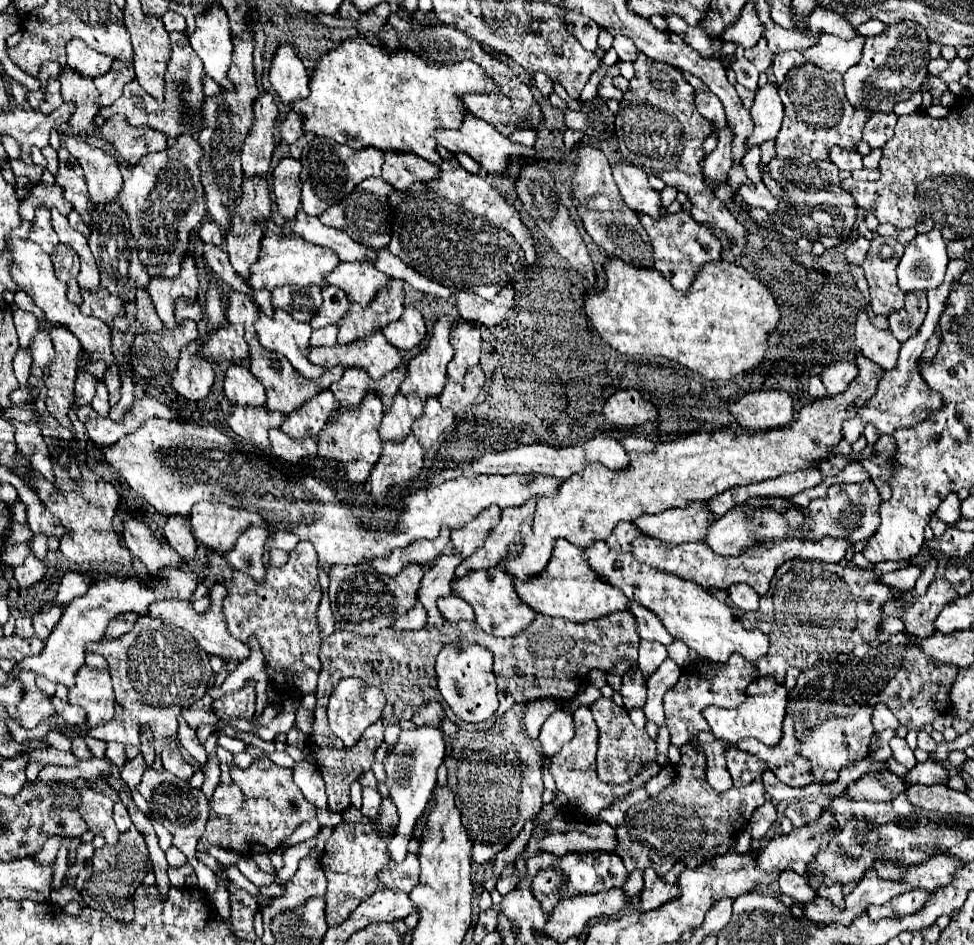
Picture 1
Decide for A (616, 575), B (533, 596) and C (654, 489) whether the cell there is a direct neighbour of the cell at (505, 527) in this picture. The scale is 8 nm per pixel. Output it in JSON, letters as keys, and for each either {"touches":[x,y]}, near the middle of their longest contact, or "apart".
{"A":"apart","B":"apart","C":{"touches":[521,534]}}

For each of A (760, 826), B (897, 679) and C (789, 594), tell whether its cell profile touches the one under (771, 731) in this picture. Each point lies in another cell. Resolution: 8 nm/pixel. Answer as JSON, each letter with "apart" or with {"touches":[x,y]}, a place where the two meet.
{"A":"apart","B":{"touches":[757,738]},"C":{"touches":[772,677]}}

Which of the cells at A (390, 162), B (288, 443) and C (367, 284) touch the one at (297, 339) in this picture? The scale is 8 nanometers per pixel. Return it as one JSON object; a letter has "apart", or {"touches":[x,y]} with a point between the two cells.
{"A":"apart","B":"apart","C":"apart"}

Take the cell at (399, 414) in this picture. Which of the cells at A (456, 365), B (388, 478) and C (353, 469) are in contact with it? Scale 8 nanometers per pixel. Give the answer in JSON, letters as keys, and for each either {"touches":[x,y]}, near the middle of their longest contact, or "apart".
{"A":"apart","B":{"touches":[397,441]},"C":{"touches":[379,427]}}

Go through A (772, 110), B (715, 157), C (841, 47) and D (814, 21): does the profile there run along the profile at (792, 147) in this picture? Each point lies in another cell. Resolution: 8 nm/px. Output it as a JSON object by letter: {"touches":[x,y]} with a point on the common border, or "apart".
{"A":{"touches":[783,110]},"B":"apart","C":{"touches":[822,69]},"D":"apart"}

